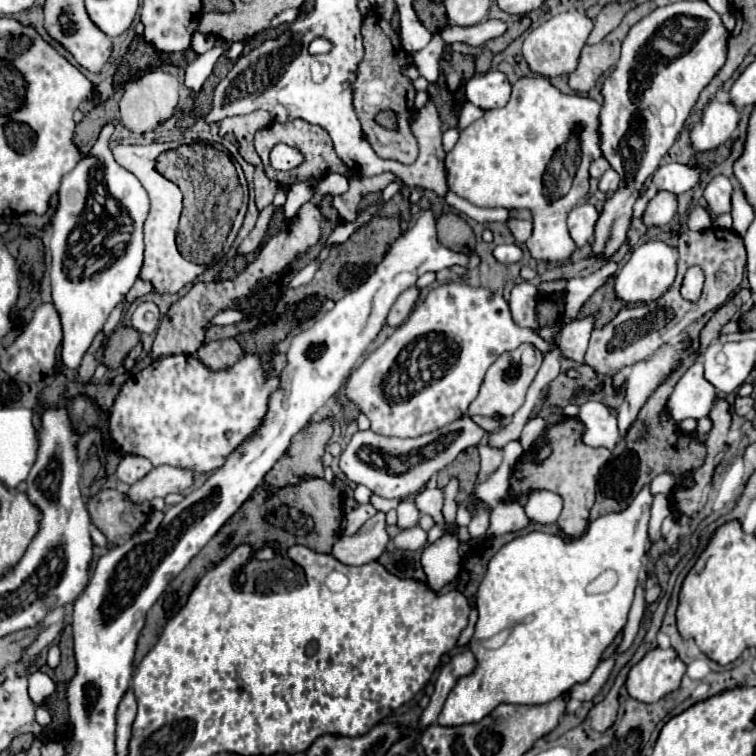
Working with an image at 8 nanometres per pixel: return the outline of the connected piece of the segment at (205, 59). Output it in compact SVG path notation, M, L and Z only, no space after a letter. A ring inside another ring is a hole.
M214 47L214 49L198 55L198 59L192 61L192 63L186 67L186 87L192 89L194 95L202 89L204 81L206 81L208 75L212 73L214 63L218 61L218 57L220 57L222 53L224 53L224 51L222 51L220 47Z

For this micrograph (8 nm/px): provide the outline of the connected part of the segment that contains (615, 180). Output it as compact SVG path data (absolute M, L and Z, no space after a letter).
M608 169L608 171L602 175L598 187L600 187L600 191L604 191L604 193L614 193L618 185L620 185L620 177L618 177L618 173L616 173L614 169Z

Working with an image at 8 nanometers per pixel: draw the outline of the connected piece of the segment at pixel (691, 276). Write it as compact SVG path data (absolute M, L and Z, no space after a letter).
M694 265L684 275L684 281L682 281L682 287L680 287L682 299L698 301L698 297L702 295L702 287L704 287L704 273L698 265Z

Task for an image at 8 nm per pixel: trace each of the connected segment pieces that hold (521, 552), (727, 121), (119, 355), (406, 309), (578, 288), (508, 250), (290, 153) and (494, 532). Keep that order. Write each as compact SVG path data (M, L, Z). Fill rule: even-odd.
M642 487L642 491L628 505L628 509L624 509L622 513L608 513L590 521L580 537L562 537L532 531L512 539L490 559L486 575L476 595L476 607L480 617L476 623L476 633L470 643L470 649L478 659L478 667L474 669L474 673L460 677L460 681L448 693L444 709L438 717L438 725L458 727L466 723L478 723L486 715L490 715L502 701L518 705L548 703L560 697L570 687L590 679L604 649L626 625L626 617L634 599L634 589L646 555L650 503L652 503L650 487ZM604 571L612 571L616 575L614 587L606 593L588 593L588 585ZM526 617L530 617L530 621L516 625L512 637L508 637L508 641L500 649L482 647L486 639L498 635L514 621Z
M710 101L702 119L690 129L690 145L694 151L710 151L726 143L736 131L740 115L732 103Z
M130 325L118 327L106 343L106 351L104 351L106 367L118 369L124 363L126 355L132 351L132 347L136 347L138 341L140 341L140 333L134 327L130 327Z
M410 287L410 289L402 291L398 295L398 301L394 301L394 305L392 305L392 309L390 309L388 317L386 317L386 325L388 327L402 325L408 319L408 315L412 313L418 297L420 297L420 289L416 289L416 287Z
M614 261L606 263L602 269L598 269L596 273L582 277L582 279L568 279L566 285L566 311L564 311L564 321L570 323L576 319L580 307L584 305L584 301L610 277L614 275L618 269L618 265Z
M498 245L492 255L500 261L500 263L516 263L522 259L522 249L518 245Z
M276 145L270 153L270 161L272 161L274 169L290 171L290 169L298 167L304 161L304 157L302 157L302 153L298 153L298 149L294 149L290 145Z
M504 501L492 511L486 537L498 537L504 533L514 533L514 531L528 527L530 523L532 523L532 519L526 515L526 511L520 503Z

